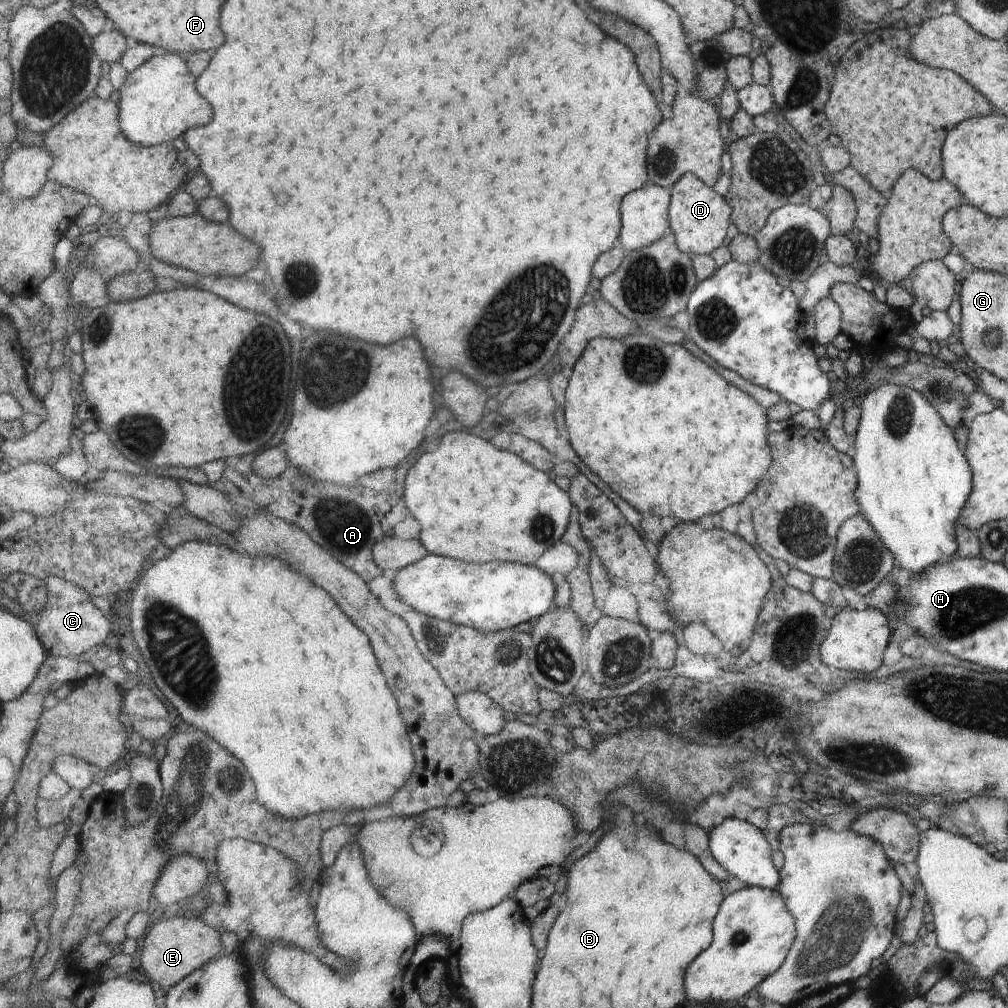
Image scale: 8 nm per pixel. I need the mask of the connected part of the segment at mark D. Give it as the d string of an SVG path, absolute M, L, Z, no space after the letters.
M685 174L677 185L669 190L672 196L670 203L670 231L675 236L676 246L684 254L710 255L721 247L725 238L725 228L731 222L732 210L721 196L705 187L695 174Z

